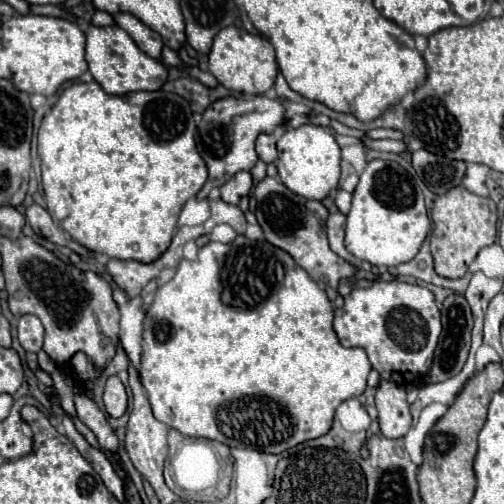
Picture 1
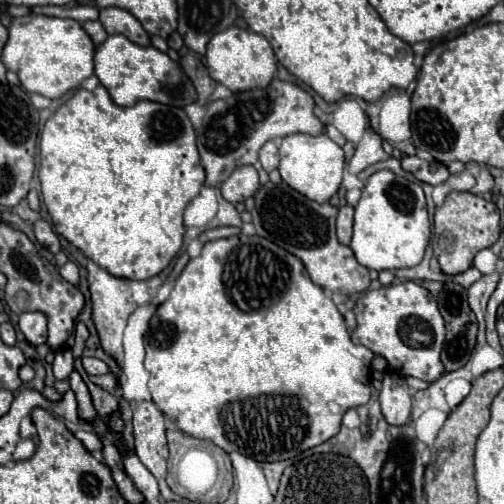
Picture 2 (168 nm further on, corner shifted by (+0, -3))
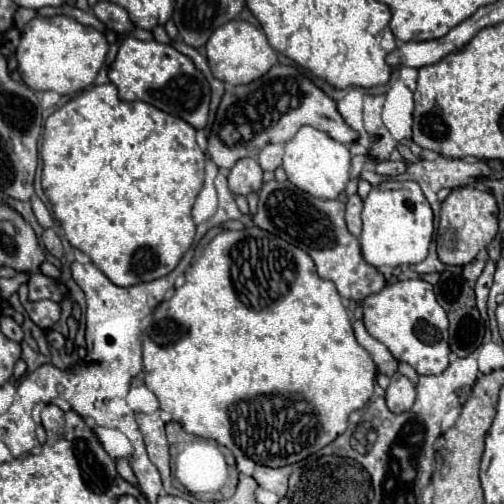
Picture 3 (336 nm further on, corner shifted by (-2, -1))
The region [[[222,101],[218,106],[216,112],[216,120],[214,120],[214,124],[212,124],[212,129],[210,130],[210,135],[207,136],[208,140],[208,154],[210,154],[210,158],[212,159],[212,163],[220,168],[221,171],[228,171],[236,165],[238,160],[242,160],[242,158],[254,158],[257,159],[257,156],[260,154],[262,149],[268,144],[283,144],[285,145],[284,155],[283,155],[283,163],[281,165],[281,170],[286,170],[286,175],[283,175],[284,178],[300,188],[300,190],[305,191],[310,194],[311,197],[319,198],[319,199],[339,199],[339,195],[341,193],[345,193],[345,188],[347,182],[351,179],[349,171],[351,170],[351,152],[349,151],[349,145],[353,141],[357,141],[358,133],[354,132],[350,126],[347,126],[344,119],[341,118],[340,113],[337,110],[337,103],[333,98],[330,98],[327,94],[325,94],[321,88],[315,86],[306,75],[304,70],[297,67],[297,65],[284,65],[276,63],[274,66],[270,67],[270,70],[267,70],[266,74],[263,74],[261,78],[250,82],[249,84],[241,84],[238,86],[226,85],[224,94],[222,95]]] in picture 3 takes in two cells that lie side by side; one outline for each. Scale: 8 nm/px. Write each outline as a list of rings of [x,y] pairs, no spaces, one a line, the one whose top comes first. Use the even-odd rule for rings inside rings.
[[[276,63],[261,78],[249,84],[238,86],[226,85],[221,100],[216,112],[216,120],[212,124],[210,135],[207,136],[208,154],[210,154],[212,163],[220,168],[221,171],[226,172],[230,170],[242,158],[257,159],[262,149],[270,143],[285,145],[286,142],[296,135],[298,129],[305,125],[326,132],[333,140],[348,146],[358,139],[358,133],[354,132],[350,126],[347,126],[344,119],[341,118],[335,100],[325,94],[321,88],[315,86],[307,78],[306,72],[295,64],[283,66],[283,64]]]
[[[301,126],[288,142],[285,143],[283,163],[281,165],[281,170],[286,170],[286,175],[284,178],[300,188],[300,190],[305,191],[310,194],[311,197],[319,199],[339,199],[341,193],[345,193],[345,188],[347,182],[351,179],[349,171],[351,170],[351,152],[347,144],[341,144],[333,138],[330,138],[326,132],[317,130],[312,126]]]

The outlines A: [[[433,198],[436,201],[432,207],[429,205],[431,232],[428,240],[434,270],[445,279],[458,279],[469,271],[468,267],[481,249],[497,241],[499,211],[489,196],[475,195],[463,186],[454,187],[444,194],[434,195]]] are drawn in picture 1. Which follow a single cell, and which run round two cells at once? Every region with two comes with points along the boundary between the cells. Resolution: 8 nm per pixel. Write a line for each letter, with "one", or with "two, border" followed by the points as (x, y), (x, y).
A: one

